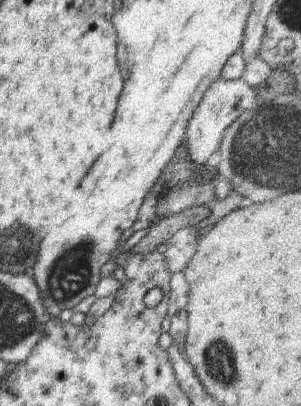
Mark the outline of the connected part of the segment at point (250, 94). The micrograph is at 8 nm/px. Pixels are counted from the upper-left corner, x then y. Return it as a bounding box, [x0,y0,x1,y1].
[185,79,258,168]

